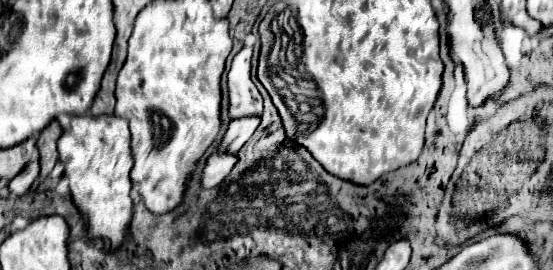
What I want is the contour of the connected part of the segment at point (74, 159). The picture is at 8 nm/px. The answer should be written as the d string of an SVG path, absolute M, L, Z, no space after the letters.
M118 114L102 116L72 116L70 126L64 128L58 138L60 160L64 162L64 174L70 180L70 194L74 204L82 210L90 238L108 238L112 248L124 242L130 218L132 218L132 198L130 198L130 168L132 168L132 148L128 120Z

